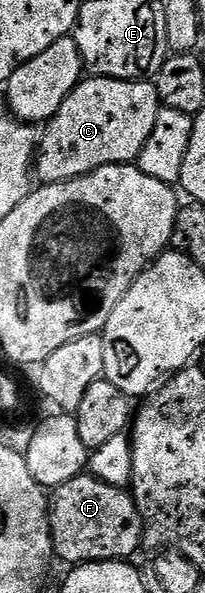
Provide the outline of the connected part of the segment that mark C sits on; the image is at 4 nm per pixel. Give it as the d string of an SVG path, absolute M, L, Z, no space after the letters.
M104 76L80 80L69 98L61 102L61 110L42 129L33 161L34 175L38 179L40 176L43 184L56 184L101 166L138 161L149 134L153 134L160 107L154 83L147 80L114 80Z

